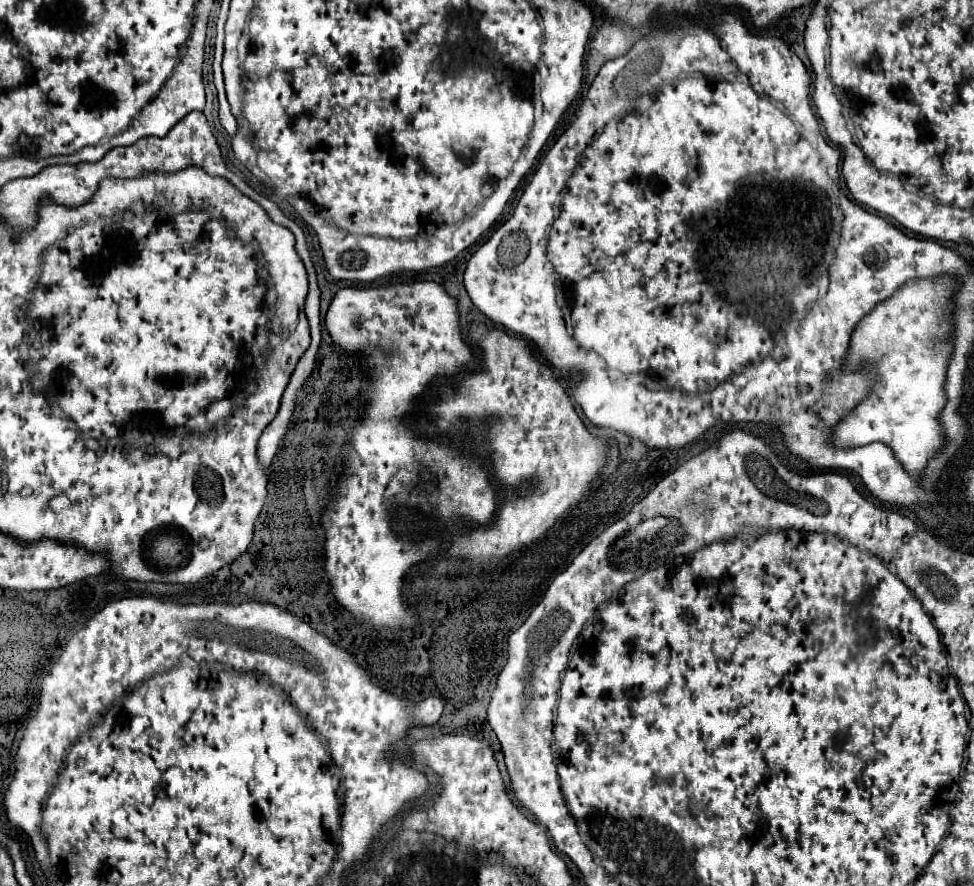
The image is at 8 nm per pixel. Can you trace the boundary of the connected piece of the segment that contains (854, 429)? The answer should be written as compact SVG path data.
M941 276L937 280L915 280L907 286L901 286L899 292L893 294L887 302L881 302L863 322L855 328L855 334L851 336L851 348L847 364L849 368L863 366L867 362L873 362L877 368L877 382L875 388L847 418L839 422L833 430L833 444L839 448L851 448L851 446L863 446L871 442L883 442L887 444L897 460L913 474L915 478L923 472L927 460L935 456L943 446L943 432L937 422L939 412L945 406L945 370L947 360L951 354L951 306L949 298L955 290L955 280L951 276Z

